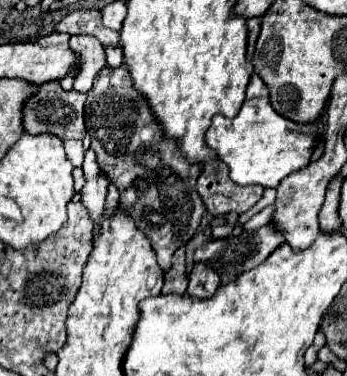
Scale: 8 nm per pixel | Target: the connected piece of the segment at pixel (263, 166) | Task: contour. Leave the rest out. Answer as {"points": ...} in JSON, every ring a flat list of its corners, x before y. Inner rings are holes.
{"points":[[267,97,247,99,237,117,213,117,205,133,207,145,217,157,231,169,231,179,239,185,263,185,277,187,287,175,309,165,319,135,325,131,325,113,311,123,295,123,281,117,269,103]]}

